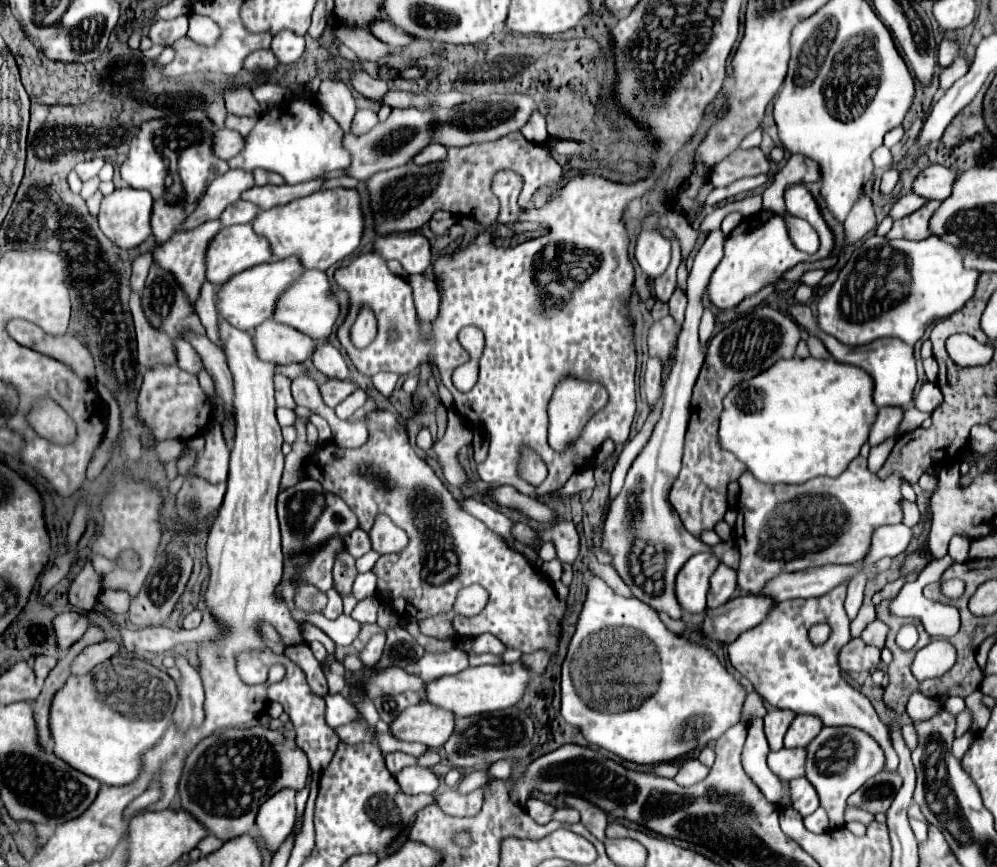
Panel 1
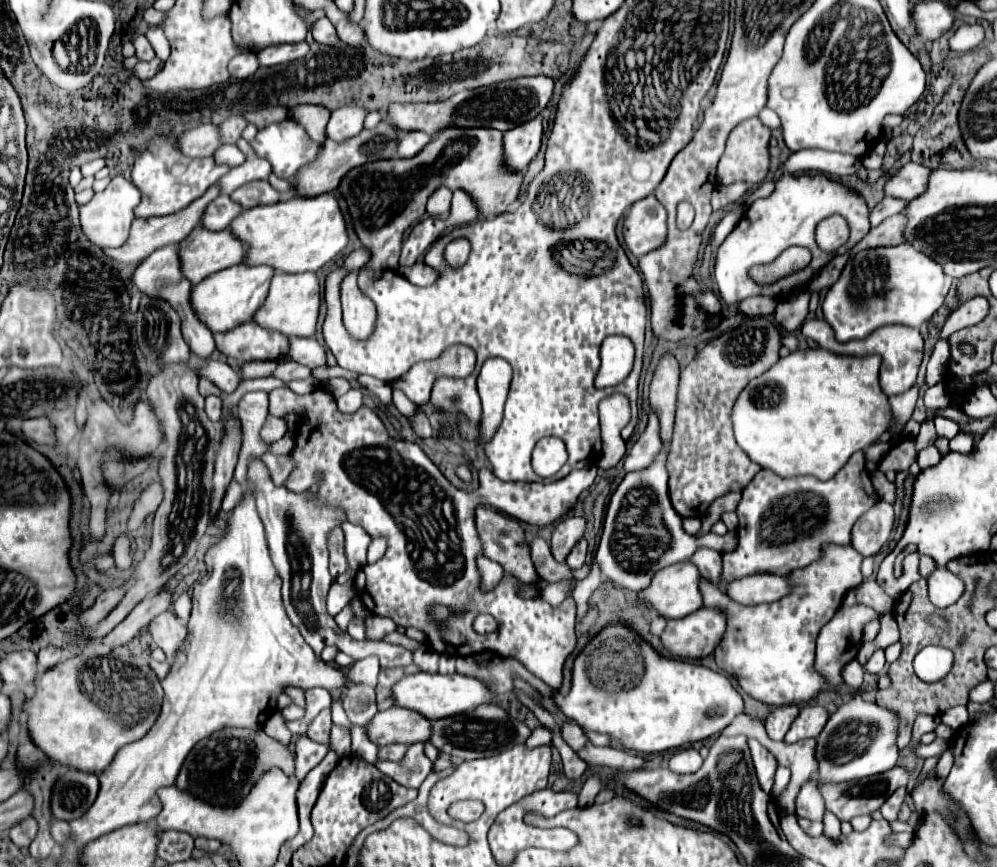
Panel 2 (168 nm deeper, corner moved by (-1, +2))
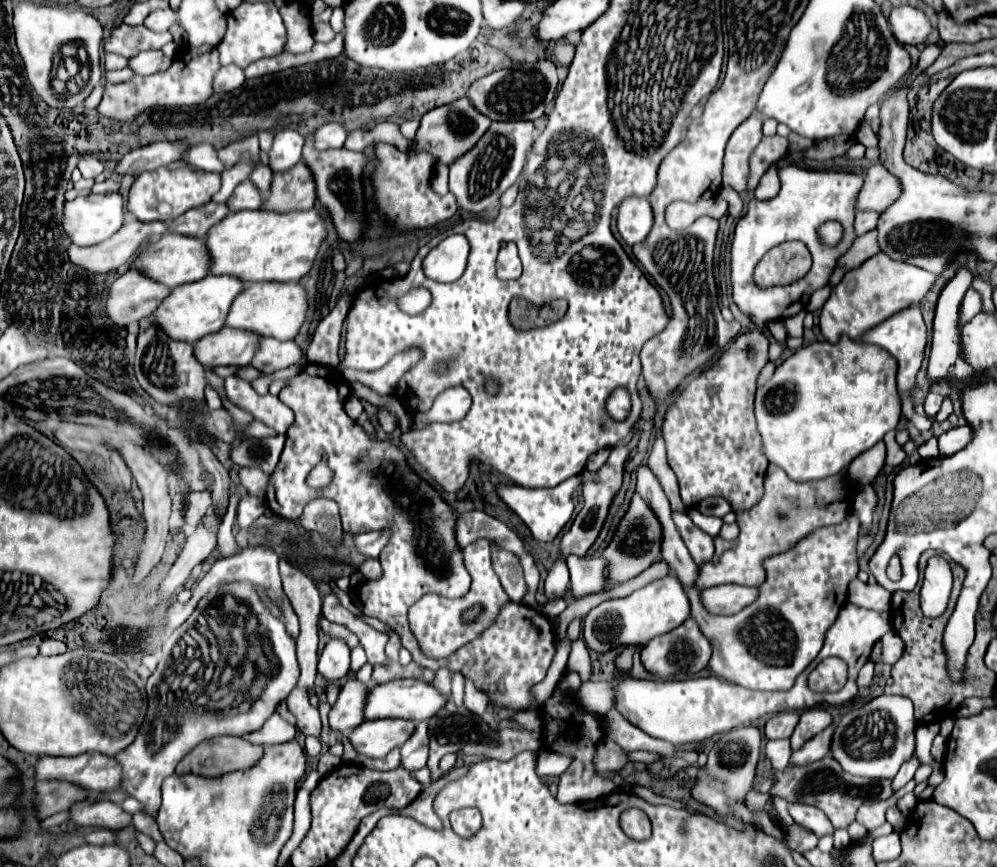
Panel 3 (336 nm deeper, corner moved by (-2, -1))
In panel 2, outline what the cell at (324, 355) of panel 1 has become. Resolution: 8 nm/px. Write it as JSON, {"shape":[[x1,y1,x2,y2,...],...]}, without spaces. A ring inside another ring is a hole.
{"shape":[[290,338,290,358,310,370,326,366,326,350,316,338]]}

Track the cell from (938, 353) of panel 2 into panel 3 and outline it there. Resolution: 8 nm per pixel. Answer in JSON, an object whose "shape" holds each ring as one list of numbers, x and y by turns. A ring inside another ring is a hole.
{"shape":[[971,287,967,293,965,293,965,299,963,299,963,307,961,307,961,323,967,323,967,319,975,317,977,313,981,313,981,295]]}

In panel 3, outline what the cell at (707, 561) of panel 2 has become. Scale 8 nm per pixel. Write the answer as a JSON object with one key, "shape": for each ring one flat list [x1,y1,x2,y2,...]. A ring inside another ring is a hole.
{"shape":[[673,513,673,521,697,565,709,561,713,557,713,537,701,531,687,513]]}

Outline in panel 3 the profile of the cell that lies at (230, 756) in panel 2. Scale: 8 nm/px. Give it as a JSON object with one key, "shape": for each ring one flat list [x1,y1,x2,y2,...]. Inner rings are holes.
{"shape":[[223,735,211,741,203,741,203,745,191,749,191,753,179,761,177,773,219,777,229,771,253,767,261,755,263,749,259,745,253,745,241,737]]}

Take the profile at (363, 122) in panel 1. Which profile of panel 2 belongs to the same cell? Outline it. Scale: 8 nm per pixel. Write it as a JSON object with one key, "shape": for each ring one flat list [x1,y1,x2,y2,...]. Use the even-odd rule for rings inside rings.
{"shape":[[342,106,332,112,328,122,328,138,342,142,356,136,364,128,364,118,368,110,362,106]]}

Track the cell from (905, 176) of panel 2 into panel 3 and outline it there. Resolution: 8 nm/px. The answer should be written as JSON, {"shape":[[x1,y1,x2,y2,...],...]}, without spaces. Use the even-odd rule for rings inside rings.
{"shape":[[871,165,865,173,863,189,855,201,857,211,885,211,901,193,899,181,879,165]]}

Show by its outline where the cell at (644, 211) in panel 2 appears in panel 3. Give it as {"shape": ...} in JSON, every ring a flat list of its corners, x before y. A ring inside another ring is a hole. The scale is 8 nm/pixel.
{"shape":[[631,197,619,203,617,215,617,229,619,235,629,243,641,243,653,225,653,211,645,197]]}

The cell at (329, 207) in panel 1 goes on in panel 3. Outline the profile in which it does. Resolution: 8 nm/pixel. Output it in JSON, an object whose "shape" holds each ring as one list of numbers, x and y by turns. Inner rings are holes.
{"shape":[[317,209,269,213,269,211,237,211,229,213,211,233,207,233,207,253,211,253,211,273,239,277,251,281,299,281,313,267,315,253,325,239,327,229]]}

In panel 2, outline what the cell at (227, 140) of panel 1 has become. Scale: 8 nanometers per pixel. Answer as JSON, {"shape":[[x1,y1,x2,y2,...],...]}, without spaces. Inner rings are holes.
{"shape":[[200,124,178,138,178,146,186,156,204,158,214,156,214,152,222,146,220,130,214,124]]}

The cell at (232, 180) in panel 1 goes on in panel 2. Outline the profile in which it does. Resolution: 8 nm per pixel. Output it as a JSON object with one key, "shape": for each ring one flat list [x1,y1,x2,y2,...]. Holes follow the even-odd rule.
{"shape":[[210,186,206,190,204,196,200,196,198,200,194,200,190,206,186,206,184,210,180,210,178,214,170,214,170,216,160,216,160,218,136,218,134,224,132,224,132,230,130,230,130,238,124,246,120,248,106,248,106,254,114,260,120,260,120,262,142,262,142,258,146,258,152,250,158,250,158,246,168,246,168,244,178,244,182,240,188,238,188,234,202,222,202,214,206,210,206,206,216,198,220,196,220,190,218,186]]}

